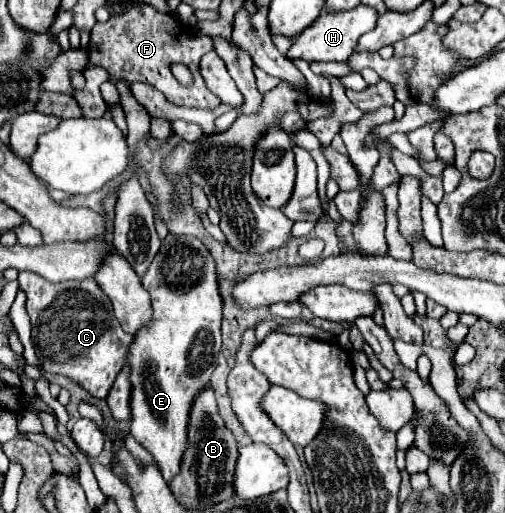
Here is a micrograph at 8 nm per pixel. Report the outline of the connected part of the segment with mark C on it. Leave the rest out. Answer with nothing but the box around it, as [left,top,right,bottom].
[18,271,132,399]

